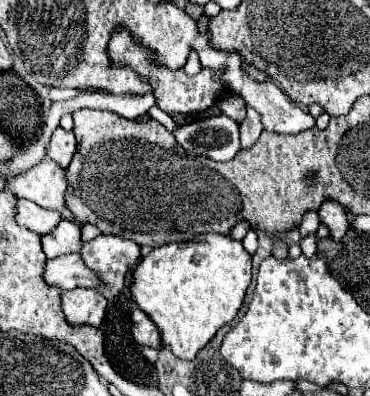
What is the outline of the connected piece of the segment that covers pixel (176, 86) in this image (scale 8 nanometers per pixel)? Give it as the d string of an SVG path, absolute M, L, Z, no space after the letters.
M120 26L116 32L112 32L110 44L108 44L108 58L110 58L110 64L114 68L130 68L136 72L136 76L142 82L148 82L152 86L152 94L156 98L156 104L160 106L160 110L164 110L168 114L204 112L218 102L222 92L224 94L230 92L228 84L222 82L222 74L224 74L222 70L202 68L196 76L188 76L182 68L170 70L168 66L156 64L156 52L150 48L142 48L142 42L138 42L126 26Z

